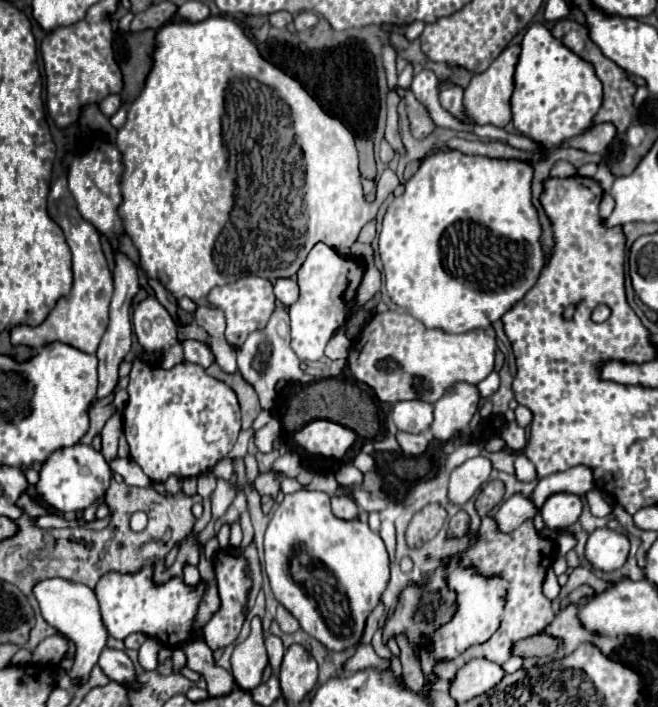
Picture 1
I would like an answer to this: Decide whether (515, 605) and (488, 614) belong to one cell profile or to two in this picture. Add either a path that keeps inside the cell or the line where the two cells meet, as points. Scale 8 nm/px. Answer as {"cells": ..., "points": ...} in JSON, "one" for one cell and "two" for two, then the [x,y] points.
{"cells":"two","points":[[467,648],[488,640],[500,627],[501,617],[503,617],[505,593],[507,590],[505,580],[501,579],[500,576],[486,578],[481,575]]}

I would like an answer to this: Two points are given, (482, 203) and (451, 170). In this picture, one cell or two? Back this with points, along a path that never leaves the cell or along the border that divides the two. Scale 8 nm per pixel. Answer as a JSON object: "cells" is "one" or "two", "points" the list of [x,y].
{"cells":"one","points":[[461,191]]}

